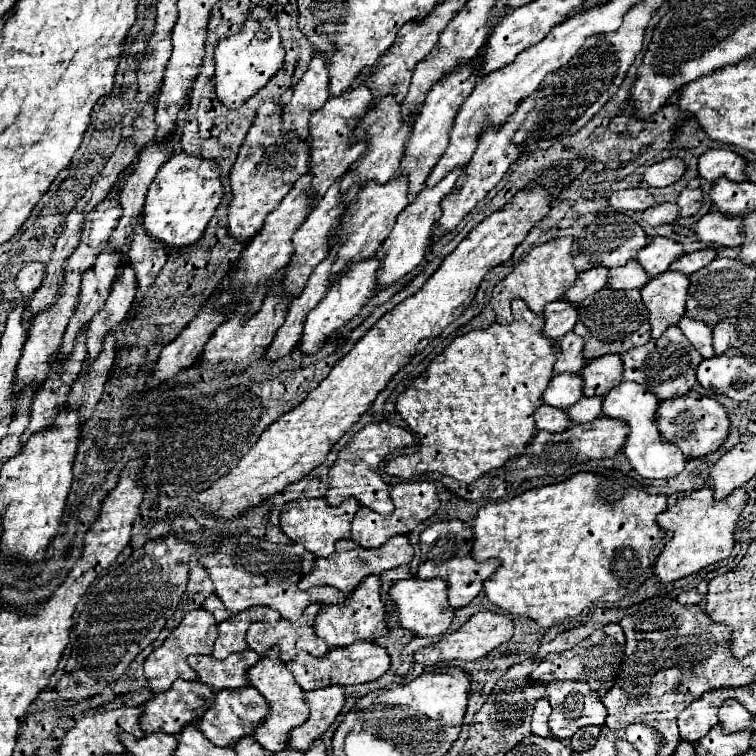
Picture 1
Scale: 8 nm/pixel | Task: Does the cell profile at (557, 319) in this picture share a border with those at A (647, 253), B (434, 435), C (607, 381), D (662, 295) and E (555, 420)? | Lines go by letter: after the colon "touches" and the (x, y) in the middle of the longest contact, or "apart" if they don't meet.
A: apart
B: touches (542, 333)
C: apart
D: apart
E: apart

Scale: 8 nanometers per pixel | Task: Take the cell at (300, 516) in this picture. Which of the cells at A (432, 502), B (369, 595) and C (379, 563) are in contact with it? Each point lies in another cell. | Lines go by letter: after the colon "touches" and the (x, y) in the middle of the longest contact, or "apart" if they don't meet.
A: touches (352, 521)
B: apart
C: touches (333, 548)

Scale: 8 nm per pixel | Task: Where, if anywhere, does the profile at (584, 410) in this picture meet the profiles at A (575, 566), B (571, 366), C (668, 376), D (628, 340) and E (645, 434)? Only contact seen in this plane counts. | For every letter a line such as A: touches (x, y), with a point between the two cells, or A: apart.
A: apart
B: apart
C: apart
D: apart
E: touches (601, 406)

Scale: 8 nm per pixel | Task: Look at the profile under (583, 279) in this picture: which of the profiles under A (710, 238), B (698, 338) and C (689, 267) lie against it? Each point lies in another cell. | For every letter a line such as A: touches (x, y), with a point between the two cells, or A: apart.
A: apart
B: apart
C: apart

